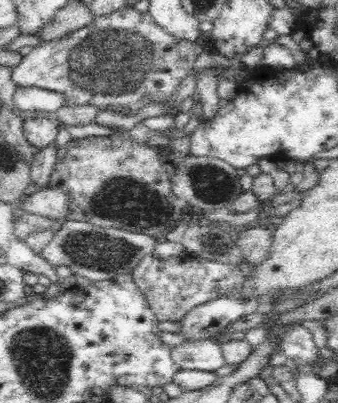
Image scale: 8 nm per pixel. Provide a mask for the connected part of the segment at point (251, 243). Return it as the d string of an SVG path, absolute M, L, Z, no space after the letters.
M260 226L241 231L236 243L242 252L243 261L250 265L264 263L272 247L272 233L272 230Z

